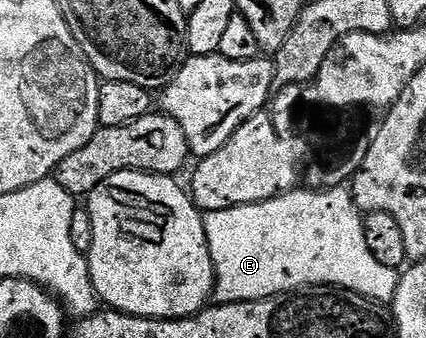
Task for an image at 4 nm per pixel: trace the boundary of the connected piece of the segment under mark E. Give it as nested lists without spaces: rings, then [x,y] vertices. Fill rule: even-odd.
[[[340,184],[330,188],[296,188],[257,204],[241,204],[224,210],[208,210],[203,214],[203,227],[209,244],[209,256],[215,269],[216,303],[256,302],[275,294],[326,286],[351,290],[380,304],[391,304],[401,277],[399,270],[385,268],[369,252],[363,231],[364,215],[351,196],[350,189]]]

